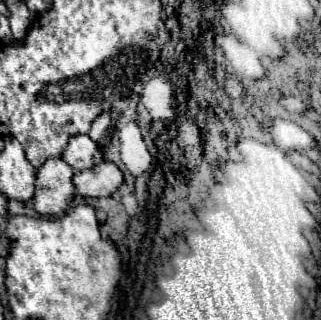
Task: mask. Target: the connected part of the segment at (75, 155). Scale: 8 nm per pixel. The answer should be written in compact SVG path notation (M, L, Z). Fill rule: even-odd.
M82 134L76 138L70 138L62 160L74 170L74 172L82 172L92 168L92 156L98 152L98 144L94 140L90 140L90 136Z

